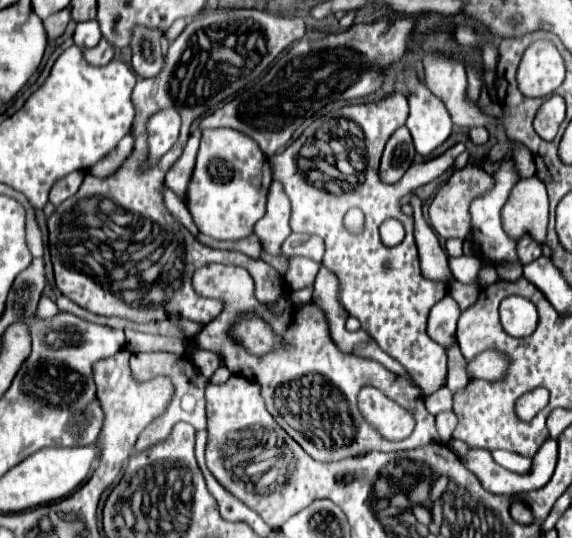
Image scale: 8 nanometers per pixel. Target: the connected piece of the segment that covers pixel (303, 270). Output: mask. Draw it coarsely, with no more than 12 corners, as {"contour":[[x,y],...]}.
{"contour":[[288,258],[284,274],[290,290],[314,284],[320,264]]}

